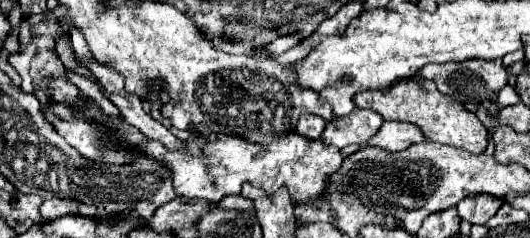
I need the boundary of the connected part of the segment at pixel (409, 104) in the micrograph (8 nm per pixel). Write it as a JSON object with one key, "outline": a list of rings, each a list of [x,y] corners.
{"outline":[[[410,78],[410,80],[396,82],[392,88],[386,88],[386,90],[362,90],[354,96],[354,104],[358,108],[370,108],[374,112],[380,112],[384,116],[384,120],[412,122],[412,124],[420,126],[424,130],[426,138],[432,142],[440,142],[440,144],[464,148],[474,154],[482,154],[486,150],[486,144],[490,138],[488,128],[478,120],[476,114],[466,110],[466,106],[462,102],[458,102],[456,98],[452,98],[448,94],[442,94],[434,86],[434,82],[426,80],[426,84],[428,84],[428,88],[422,84],[420,78]]]}

